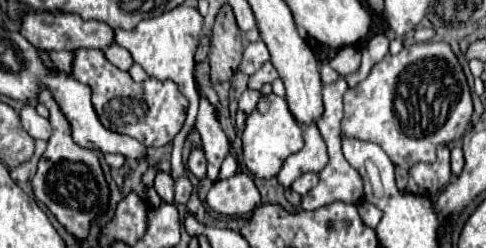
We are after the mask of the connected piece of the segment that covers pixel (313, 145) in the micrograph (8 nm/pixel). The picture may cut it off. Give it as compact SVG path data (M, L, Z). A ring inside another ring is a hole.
M307 124L305 130L305 146L301 152L289 156L285 162L283 162L283 168L281 172L277 174L279 182L289 188L293 184L295 178L299 178L303 172L321 172L323 166L329 162L329 156L327 156L327 146L325 146L325 140L321 138L319 134L319 128L317 124Z

